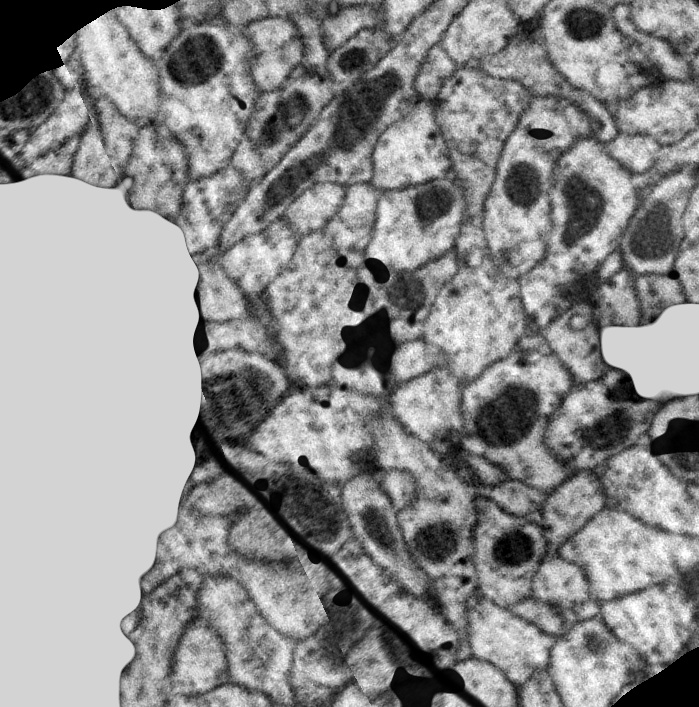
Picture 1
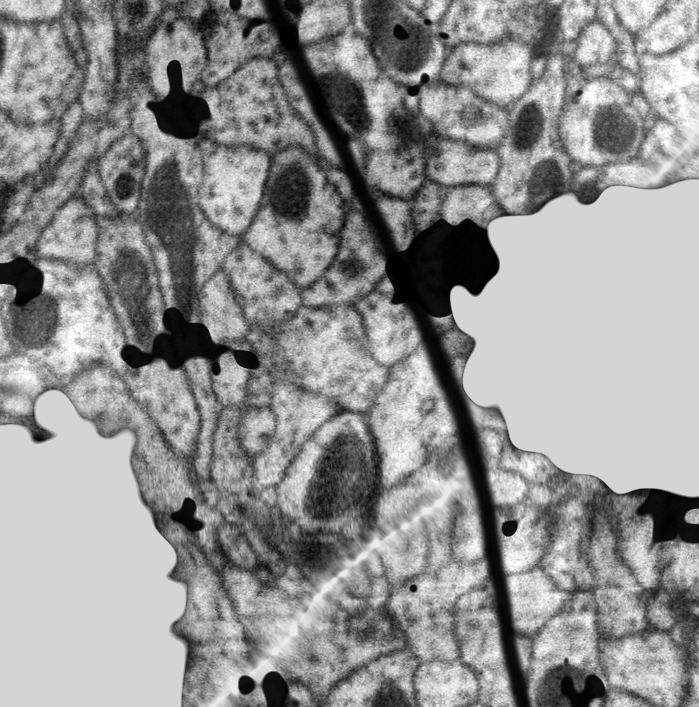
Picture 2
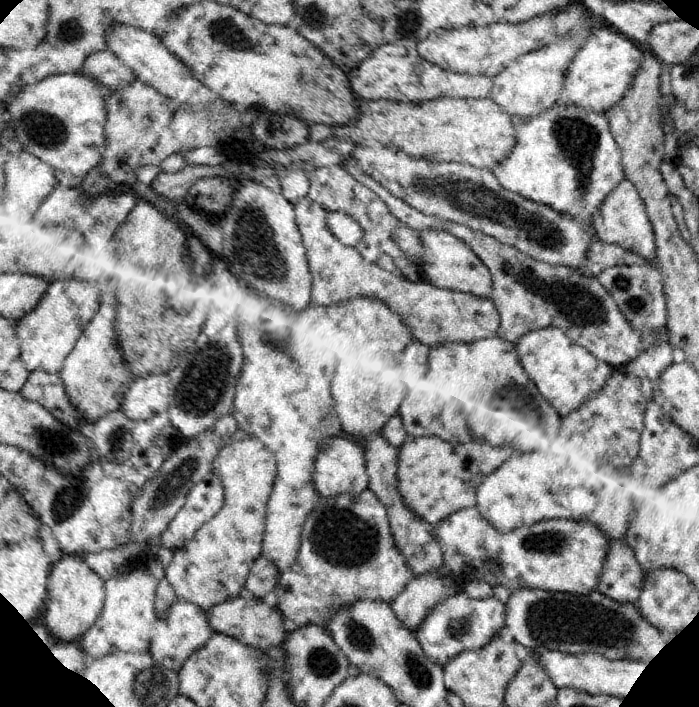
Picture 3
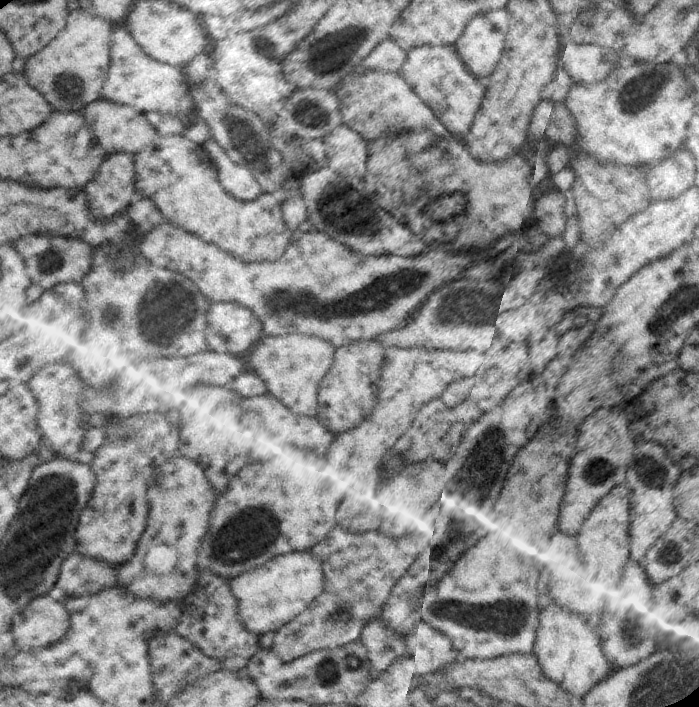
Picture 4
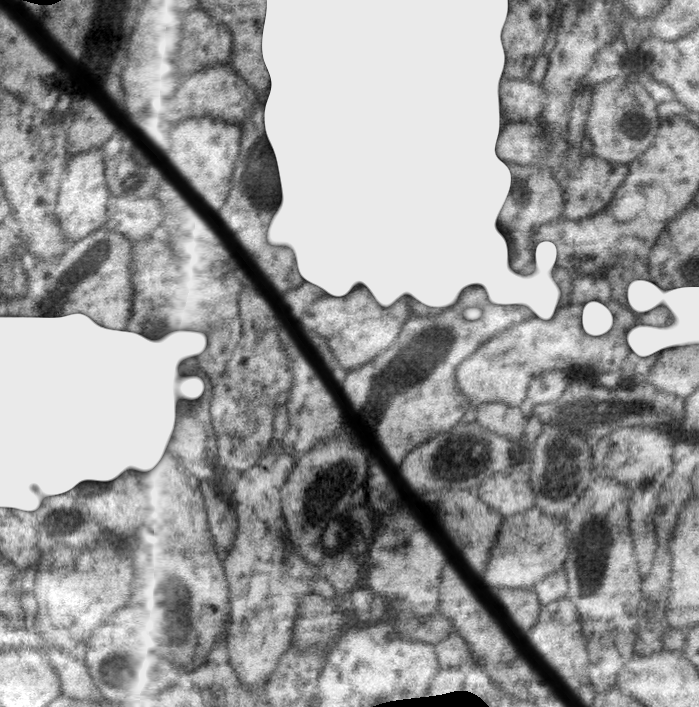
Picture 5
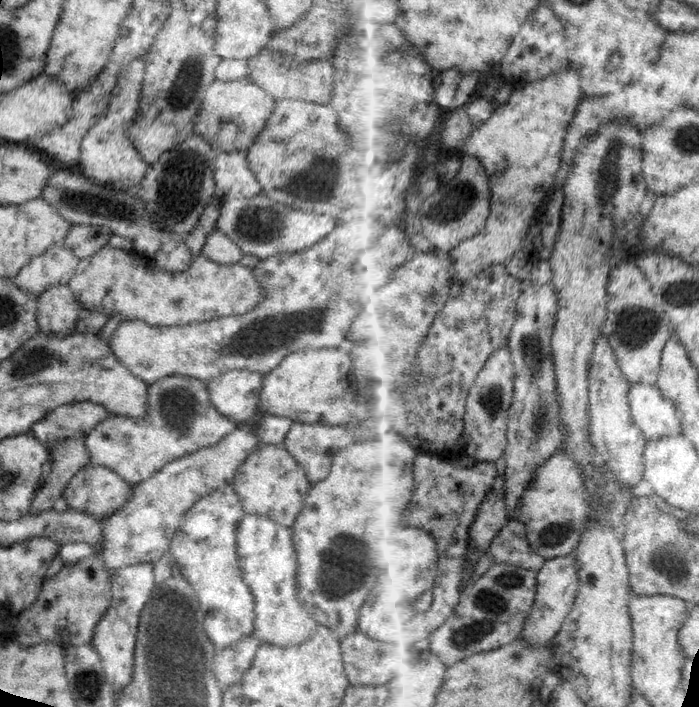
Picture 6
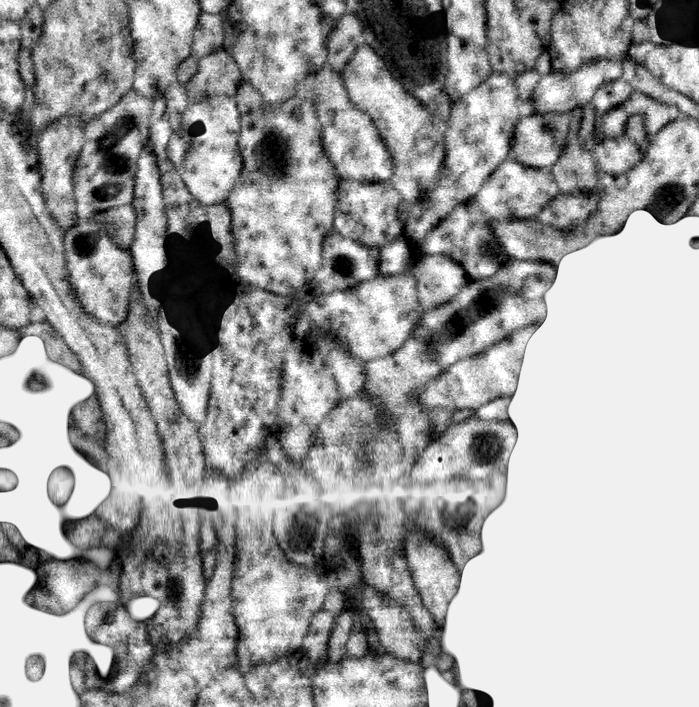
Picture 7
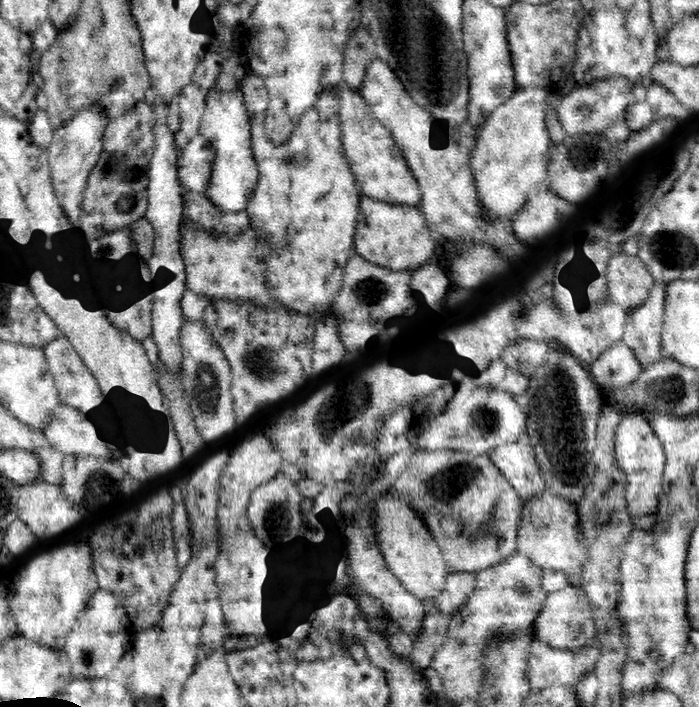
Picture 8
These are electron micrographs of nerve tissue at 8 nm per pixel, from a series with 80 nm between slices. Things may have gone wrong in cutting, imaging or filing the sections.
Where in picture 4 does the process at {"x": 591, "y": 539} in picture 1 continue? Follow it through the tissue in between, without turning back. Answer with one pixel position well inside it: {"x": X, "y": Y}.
{"x": 41, "y": 157}

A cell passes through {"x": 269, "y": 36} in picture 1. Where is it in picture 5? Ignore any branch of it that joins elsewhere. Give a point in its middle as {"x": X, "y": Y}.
{"x": 82, "y": 200}

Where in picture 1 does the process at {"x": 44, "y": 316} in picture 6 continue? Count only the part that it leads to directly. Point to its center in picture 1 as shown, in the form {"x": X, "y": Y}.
{"x": 579, "y": 500}

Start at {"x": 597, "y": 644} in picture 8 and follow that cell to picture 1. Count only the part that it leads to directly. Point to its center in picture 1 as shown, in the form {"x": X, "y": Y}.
{"x": 199, "y": 667}

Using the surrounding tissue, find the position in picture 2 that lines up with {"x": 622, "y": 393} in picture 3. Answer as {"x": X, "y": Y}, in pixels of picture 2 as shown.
{"x": 216, "y": 113}

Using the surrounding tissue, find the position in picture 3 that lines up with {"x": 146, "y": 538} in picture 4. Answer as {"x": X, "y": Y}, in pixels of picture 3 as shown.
{"x": 564, "y": 518}

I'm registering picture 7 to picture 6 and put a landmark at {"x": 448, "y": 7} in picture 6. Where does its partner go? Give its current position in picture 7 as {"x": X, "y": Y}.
{"x": 387, "y": 704}

